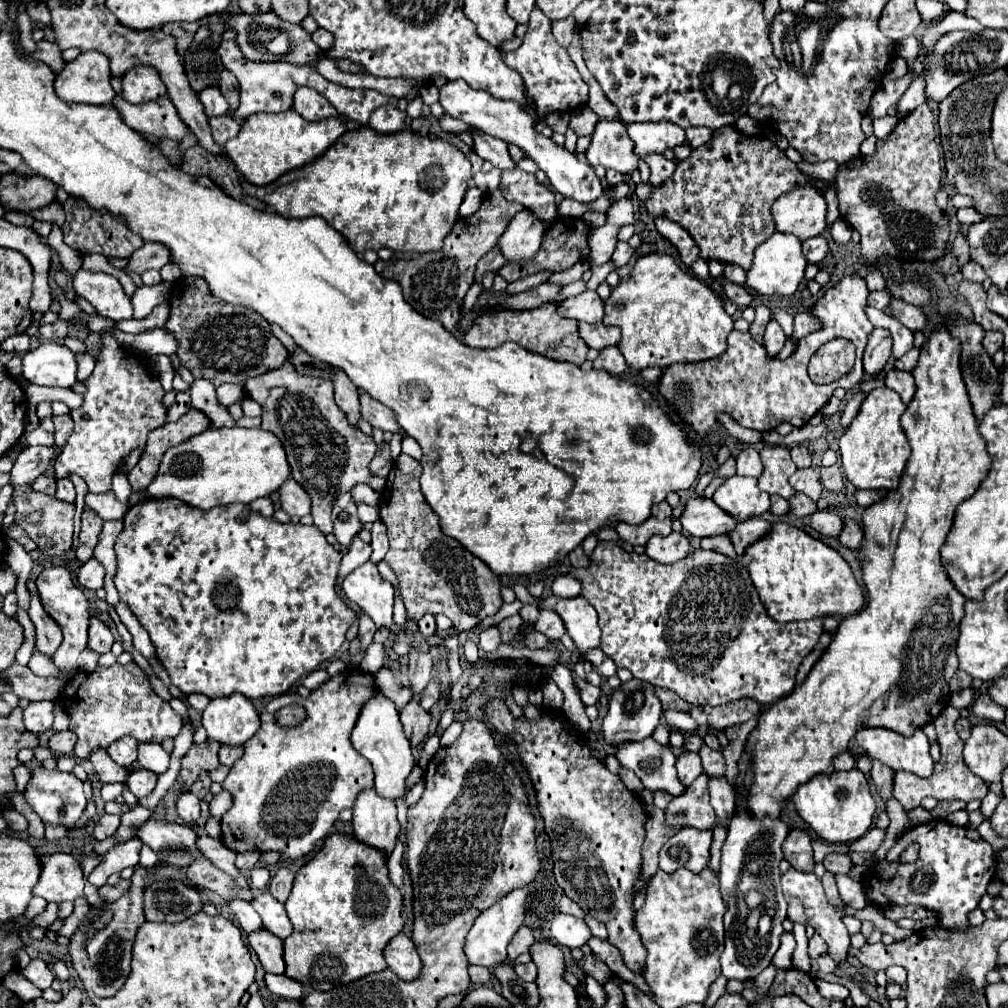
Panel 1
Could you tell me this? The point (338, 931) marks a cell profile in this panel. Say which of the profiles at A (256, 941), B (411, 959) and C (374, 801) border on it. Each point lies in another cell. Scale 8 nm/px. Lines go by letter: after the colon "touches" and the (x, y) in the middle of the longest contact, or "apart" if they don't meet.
A: touches (283, 957)
B: touches (385, 947)
C: touches (369, 845)

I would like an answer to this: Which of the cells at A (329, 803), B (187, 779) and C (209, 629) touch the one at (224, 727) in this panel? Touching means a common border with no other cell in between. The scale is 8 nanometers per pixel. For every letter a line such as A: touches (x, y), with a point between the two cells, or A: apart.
A: touches (255, 731)
B: touches (215, 740)
C: touches (232, 694)

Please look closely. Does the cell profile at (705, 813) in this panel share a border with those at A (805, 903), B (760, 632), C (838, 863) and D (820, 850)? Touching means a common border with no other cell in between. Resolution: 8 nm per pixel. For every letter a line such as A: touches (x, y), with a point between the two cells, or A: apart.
A: apart
B: apart
C: apart
D: apart

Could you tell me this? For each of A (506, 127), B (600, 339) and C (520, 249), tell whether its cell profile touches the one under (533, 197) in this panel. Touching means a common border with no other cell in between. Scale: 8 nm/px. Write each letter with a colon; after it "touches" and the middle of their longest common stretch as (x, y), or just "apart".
A: touches (550, 187)
B: apart
C: touches (534, 214)

